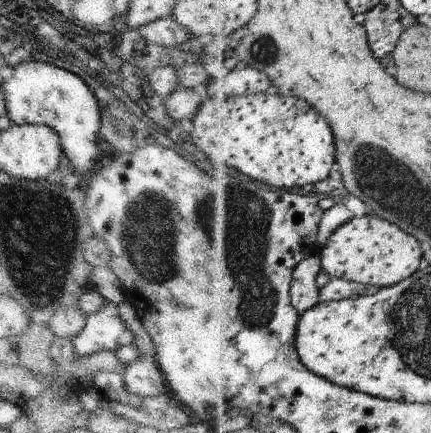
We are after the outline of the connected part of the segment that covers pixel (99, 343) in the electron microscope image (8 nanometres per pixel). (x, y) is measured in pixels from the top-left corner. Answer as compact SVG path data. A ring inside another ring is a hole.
M105 300L95 313L87 315L83 331L72 339L76 358L81 360L103 350L117 351L134 343L135 334L119 318L117 306Z

